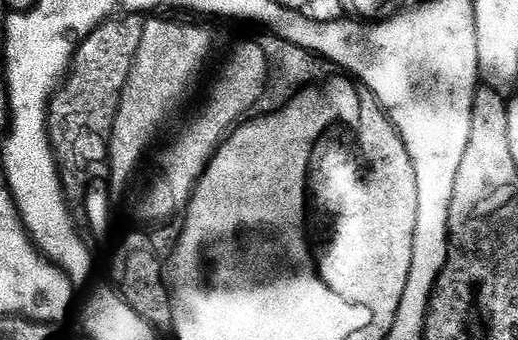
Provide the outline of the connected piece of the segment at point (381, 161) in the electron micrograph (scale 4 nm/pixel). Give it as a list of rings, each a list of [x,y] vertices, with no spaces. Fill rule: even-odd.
[[[358,87],[358,100],[360,101],[360,117],[353,120],[354,143],[342,147],[338,152],[330,151],[327,155],[319,154],[313,160],[312,170],[308,176],[308,191],[312,196],[312,207],[318,210],[322,218],[322,240],[316,243],[316,266],[318,274],[332,289],[336,298],[341,299],[343,304],[354,307],[363,307],[371,315],[373,322],[390,323],[390,315],[396,315],[400,309],[400,301],[404,297],[404,289],[408,289],[408,277],[412,273],[412,261],[416,258],[416,244],[418,242],[418,186],[416,185],[416,169],[412,165],[412,157],[400,137],[400,133],[394,128],[394,123],[389,115],[382,110],[374,94],[367,87]]]

